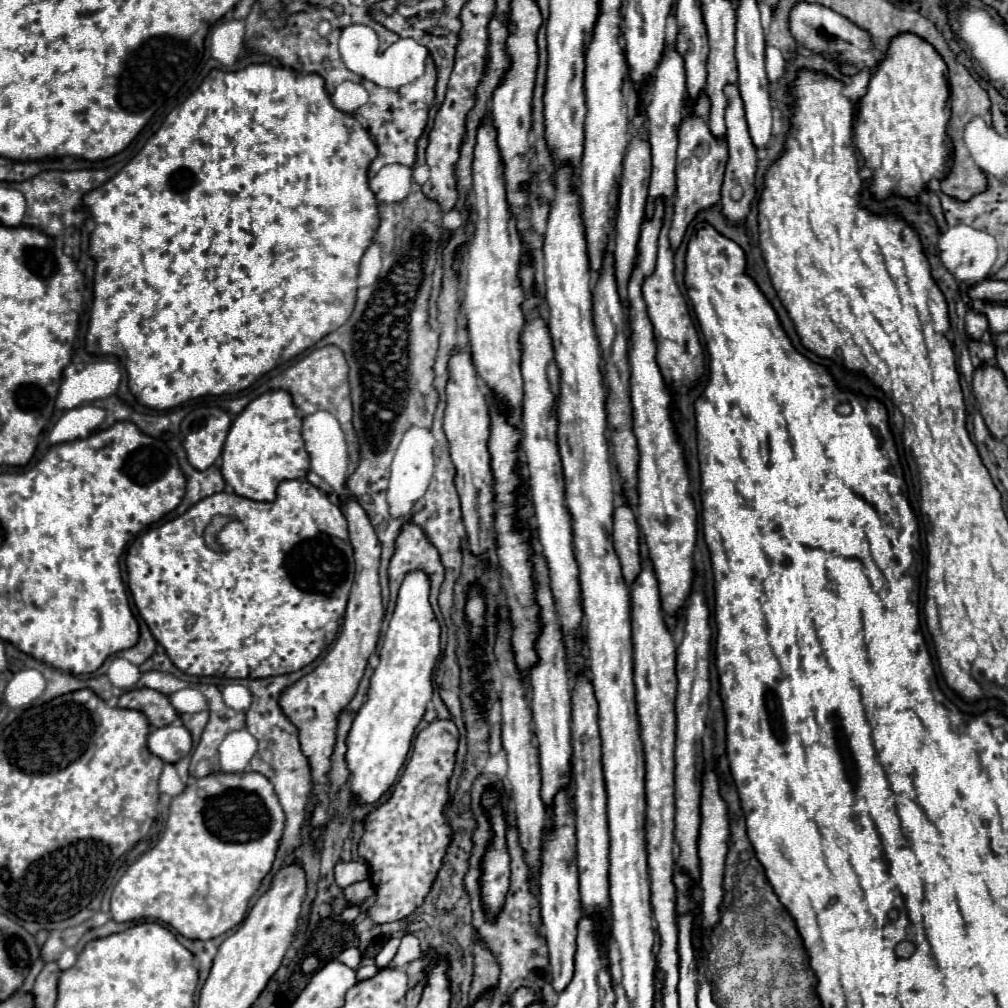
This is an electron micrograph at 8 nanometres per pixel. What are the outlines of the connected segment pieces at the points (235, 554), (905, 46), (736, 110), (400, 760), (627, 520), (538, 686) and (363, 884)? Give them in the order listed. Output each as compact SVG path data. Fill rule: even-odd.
M282 481L276 491L276 499L270 503L252 501L246 497L240 497L236 493L216 493L210 497L204 497L200 503L192 505L184 515L148 529L146 533L138 535L134 543L128 547L126 553L126 571L128 571L127 586L134 599L134 604L140 617L146 621L150 633L154 639L166 649L166 655L172 659L172 663L196 677L226 677L226 679L258 679L258 677L272 677L272 675L286 675L292 671L300 671L308 663L312 663L336 637L340 621L346 611L348 593L352 587L352 575L354 575L354 551L348 543L348 527L344 523L344 513L338 505L334 505L326 493L322 493L318 487L314 487L308 481ZM214 515L228 515L232 517L230 523L216 535L216 543L222 547L222 551L212 551L206 547L204 541L204 529L210 523Z
M900 33L892 37L884 59L880 59L872 71L866 95L860 99L858 123L854 129L856 149L864 155L866 167L872 167L874 171L870 191L878 199L892 193L916 199L920 189L924 189L930 179L942 179L946 175L950 159L948 147L952 147L952 141L946 135L946 123L950 119L948 97L948 69L938 51L916 33Z
M726 85L724 93L728 97L728 107L726 107L726 141L728 141L728 151L730 151L730 159L726 163L726 173L724 173L724 185L722 185L722 207L724 207L724 215L730 223L740 223L748 211L750 211L750 203L756 195L754 189L754 173L756 173L756 147L752 143L752 137L748 133L748 123L746 123L746 115L744 115L744 103L738 91L738 85Z
M412 571L404 577L394 615L392 615L388 631L384 635L384 645L380 649L380 665L376 667L374 675L370 677L368 699L358 709L358 713L352 721L352 727L348 731L348 737L346 737L348 751L344 757L346 757L346 767L350 771L352 805L360 805L360 807L372 805L394 785L398 771L404 765L406 755L410 751L414 729L422 721L426 703L432 699L432 671L440 657L440 625L428 603L428 591L430 591L430 581L428 581L428 575L424 575L422 571Z
M618 505L614 509L612 539L616 555L622 563L622 577L626 585L632 585L642 571L642 557L640 557L640 529L630 505Z
M536 553L536 599L542 609L542 635L536 643L536 651L540 655L538 665L530 671L530 687L532 687L532 721L534 735L540 751L540 775L542 775L542 801L546 805L546 813L552 819L552 803L560 791L570 791L572 787L572 743L570 743L570 683L568 683L568 659L564 655L564 639L560 631L560 623L556 619L556 607L548 585L548 567L544 559Z
M368 879L366 881L358 881L358 883L354 883L354 885L344 889L348 905L354 905L354 907L364 903L372 893L374 893L374 889L372 889L372 883Z

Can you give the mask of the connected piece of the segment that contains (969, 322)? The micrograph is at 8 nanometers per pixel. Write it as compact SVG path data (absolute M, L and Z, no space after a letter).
M968 311L966 313L966 335L974 341L980 341L984 337L984 333L988 331L988 321L984 319L984 315L978 315L978 313L972 313Z

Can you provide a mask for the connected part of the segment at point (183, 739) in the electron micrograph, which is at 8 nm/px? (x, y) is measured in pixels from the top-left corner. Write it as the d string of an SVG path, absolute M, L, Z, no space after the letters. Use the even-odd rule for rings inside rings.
M166 725L148 735L148 749L164 763L176 763L192 749L190 731L184 725Z

